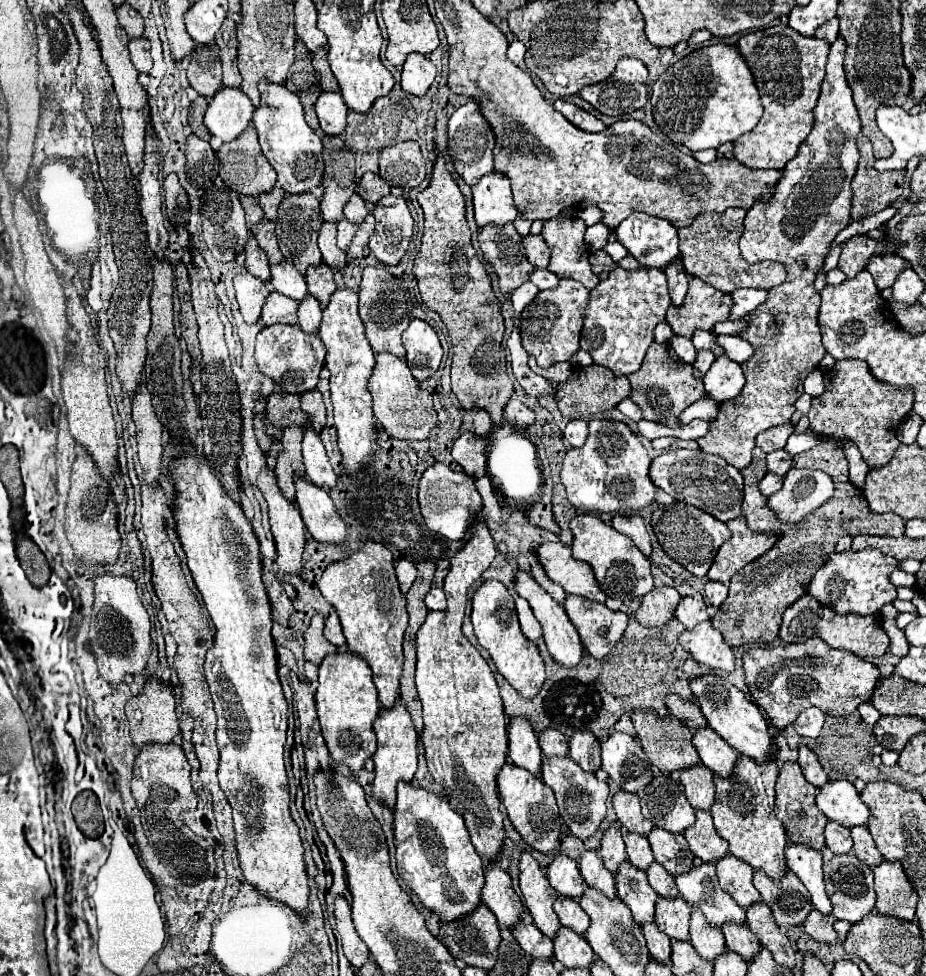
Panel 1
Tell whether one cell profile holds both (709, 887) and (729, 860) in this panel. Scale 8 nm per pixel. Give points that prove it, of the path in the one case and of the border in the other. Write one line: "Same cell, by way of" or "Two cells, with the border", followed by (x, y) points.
Two cells, with the border (716, 864), (716, 874), (719, 880), (719, 885), (733, 898), (733, 901), (735, 901), (737, 905), (744, 907), (746, 910)

